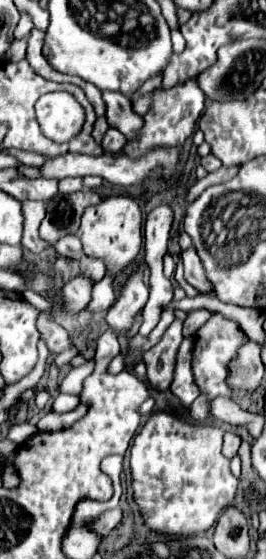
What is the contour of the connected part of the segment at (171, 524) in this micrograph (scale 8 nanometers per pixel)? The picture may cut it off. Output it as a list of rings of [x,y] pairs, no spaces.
[[[153,412],[141,432],[135,436],[131,448],[131,476],[133,476],[133,496],[139,510],[145,516],[149,528],[163,534],[196,535],[211,528],[225,506],[235,498],[239,480],[229,470],[229,460],[221,454],[223,430],[213,424],[187,424],[173,418],[167,412]]]

